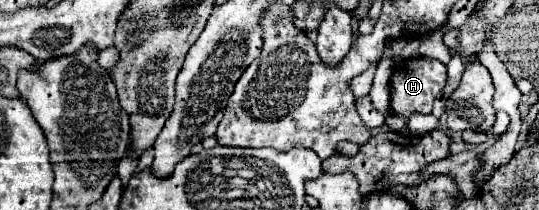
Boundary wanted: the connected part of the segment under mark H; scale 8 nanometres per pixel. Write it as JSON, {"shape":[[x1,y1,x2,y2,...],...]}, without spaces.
{"shape":[[410,58,400,60,394,64,392,76,390,76,390,112,394,116,410,118,414,112,430,114,434,98,442,92,446,84,446,66,432,58]]}

